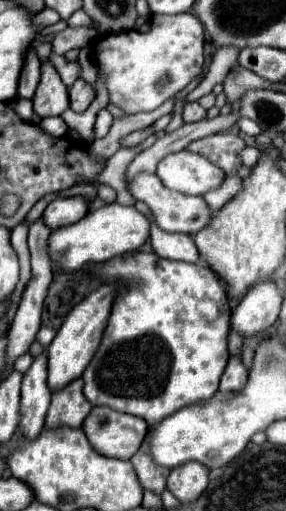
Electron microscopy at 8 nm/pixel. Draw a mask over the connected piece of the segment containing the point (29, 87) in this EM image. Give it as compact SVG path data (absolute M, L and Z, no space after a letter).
M34 50L28 52L26 56L26 64L20 76L20 84L18 84L18 96L20 98L32 98L36 92L36 86L40 82L40 60L36 56Z

